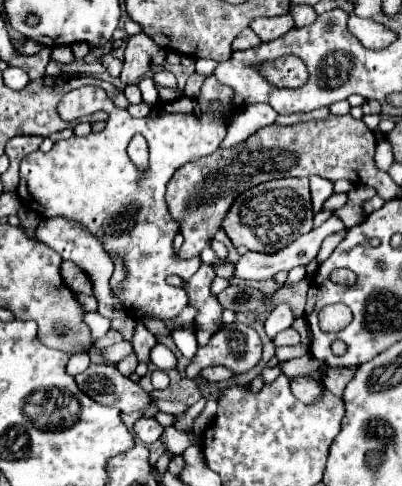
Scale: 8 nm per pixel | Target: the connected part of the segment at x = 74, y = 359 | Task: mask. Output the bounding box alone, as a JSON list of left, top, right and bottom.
[66,353,90,376]

